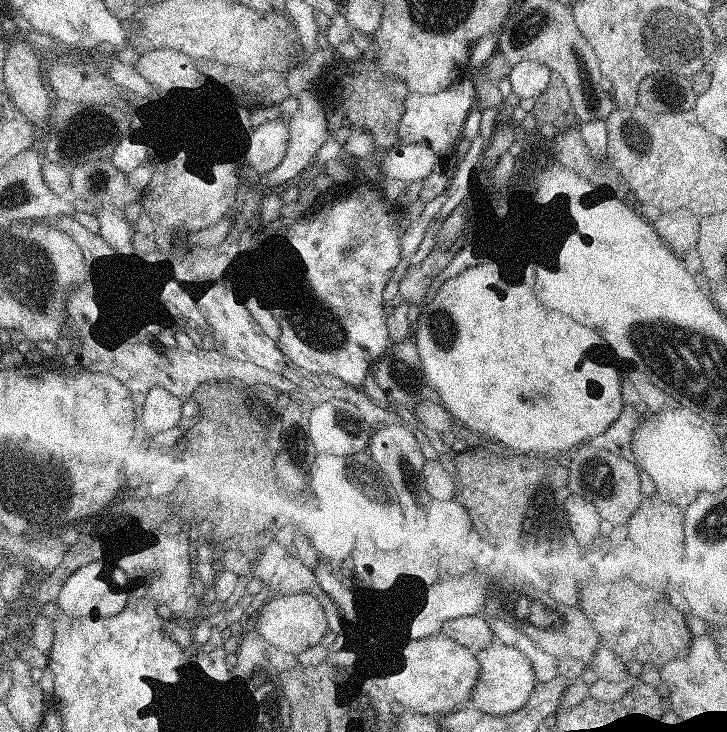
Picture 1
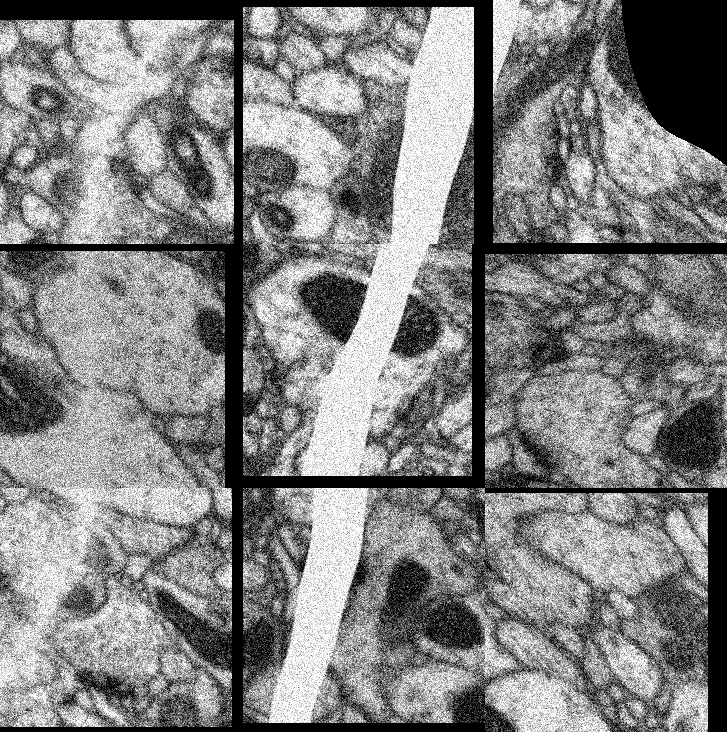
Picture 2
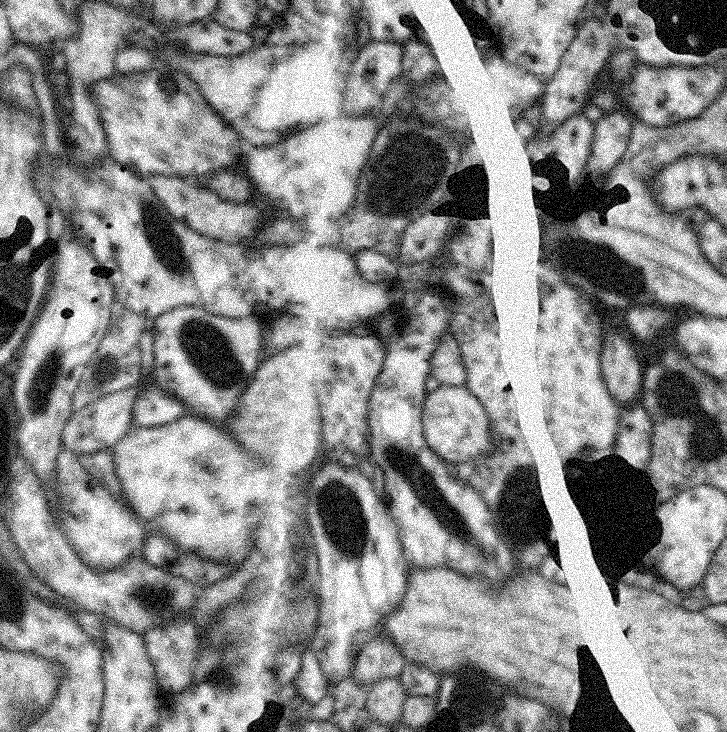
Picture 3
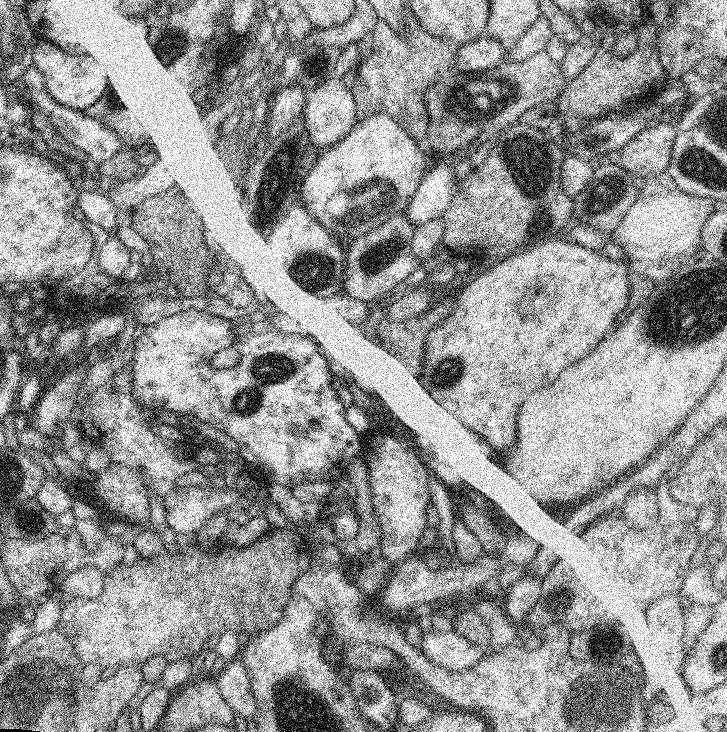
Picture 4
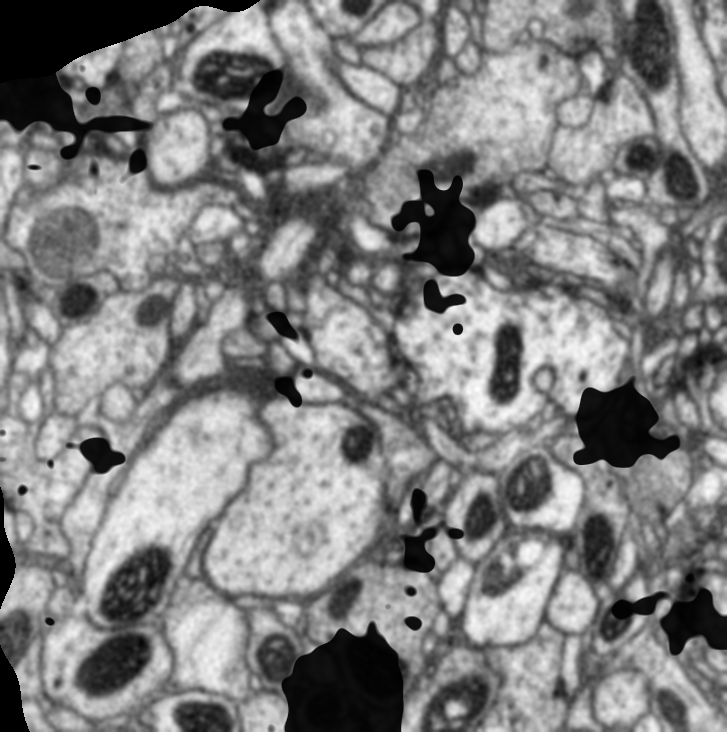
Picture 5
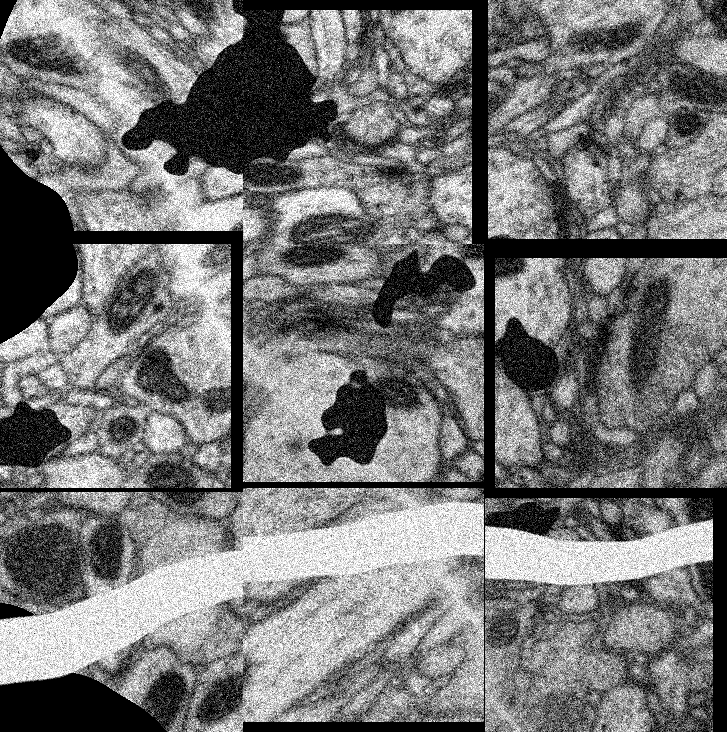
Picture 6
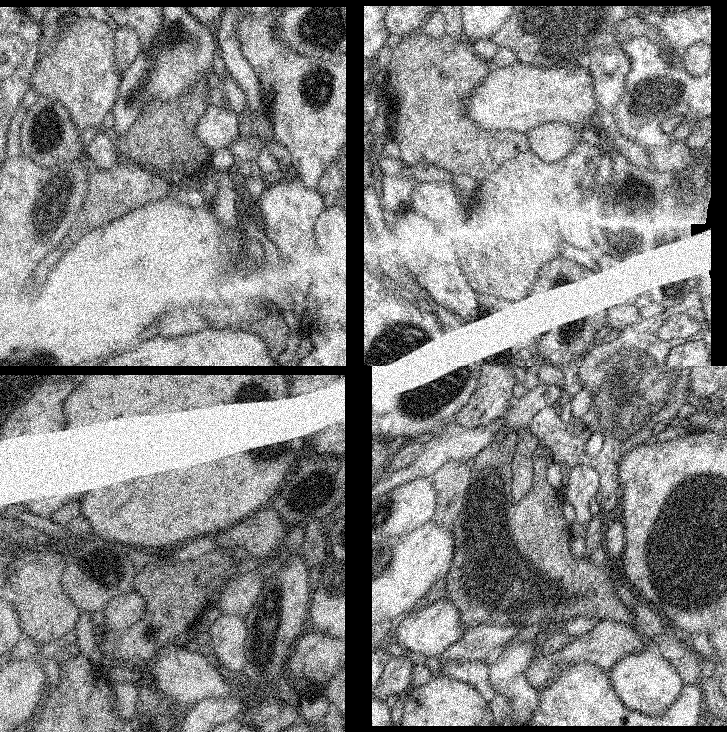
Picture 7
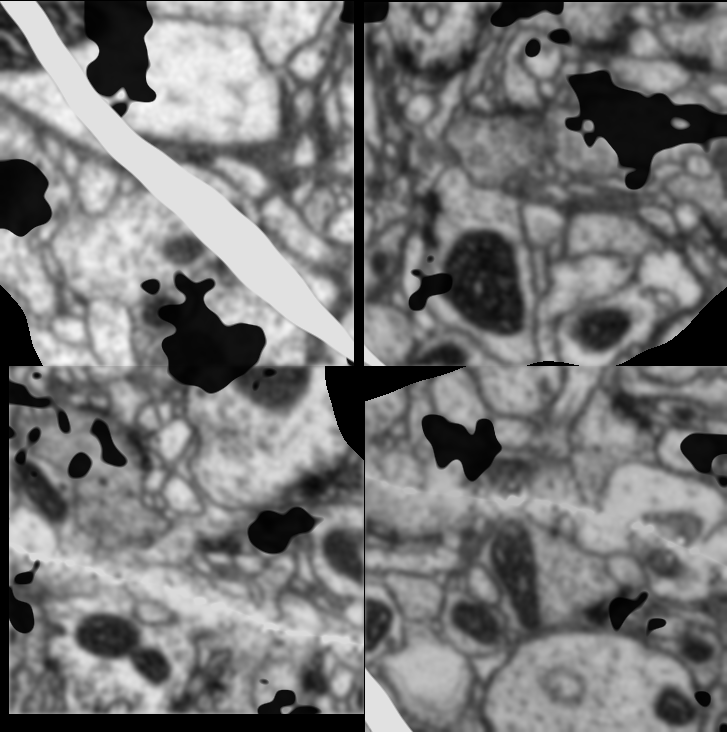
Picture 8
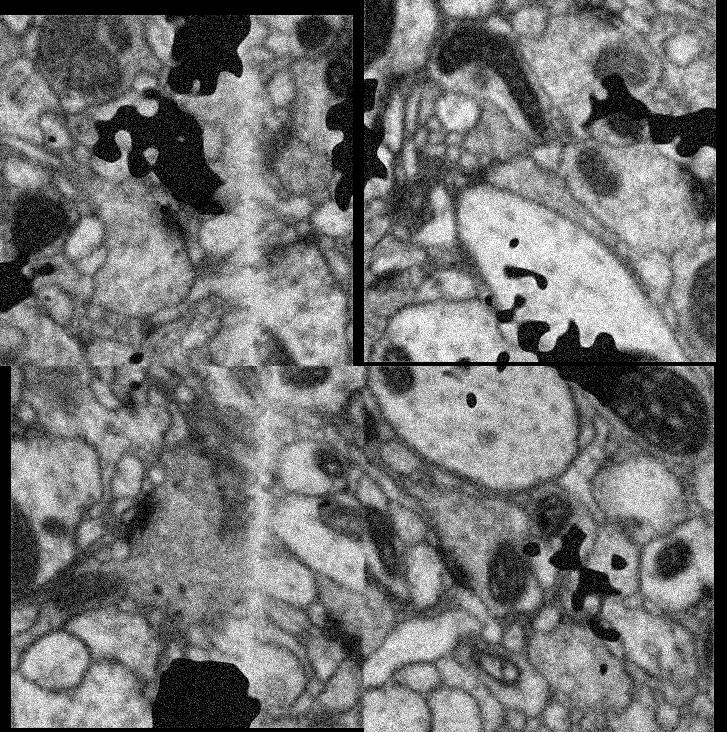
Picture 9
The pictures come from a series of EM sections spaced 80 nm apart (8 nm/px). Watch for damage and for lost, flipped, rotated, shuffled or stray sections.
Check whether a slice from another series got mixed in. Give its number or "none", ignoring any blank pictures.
3

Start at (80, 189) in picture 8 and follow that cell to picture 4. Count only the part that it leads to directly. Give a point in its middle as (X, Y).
(641, 507)

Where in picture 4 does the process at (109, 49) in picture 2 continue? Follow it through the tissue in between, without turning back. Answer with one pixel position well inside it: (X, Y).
(514, 6)

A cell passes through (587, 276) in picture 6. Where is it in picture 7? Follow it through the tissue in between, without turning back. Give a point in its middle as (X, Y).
(440, 202)

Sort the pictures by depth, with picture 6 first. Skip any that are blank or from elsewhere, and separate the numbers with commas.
6, 5, 4, 8, 1, 9, 2, 7

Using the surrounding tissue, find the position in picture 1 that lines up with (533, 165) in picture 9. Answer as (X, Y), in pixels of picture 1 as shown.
(584, 131)

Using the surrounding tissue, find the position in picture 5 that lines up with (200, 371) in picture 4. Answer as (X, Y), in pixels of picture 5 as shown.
(559, 351)

